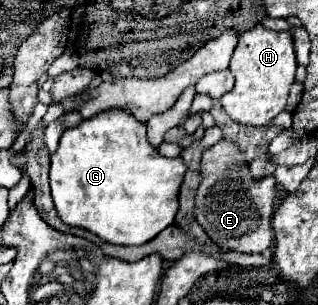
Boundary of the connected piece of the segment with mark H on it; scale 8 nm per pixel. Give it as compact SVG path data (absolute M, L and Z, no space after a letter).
M254 26L242 32L236 52L230 60L230 70L236 84L230 92L220 98L222 110L238 124L244 126L266 126L286 106L290 84L296 74L296 56L290 32L274 32L264 26Z

